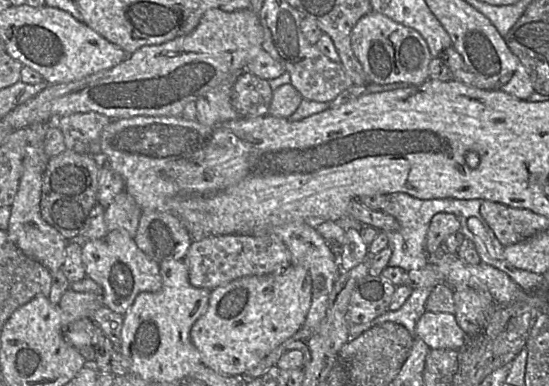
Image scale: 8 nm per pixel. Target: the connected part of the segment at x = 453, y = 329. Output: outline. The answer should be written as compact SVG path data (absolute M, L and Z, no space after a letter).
M426 311L418 320L415 334L430 349L456 350L464 344L467 337L458 325L454 314Z

